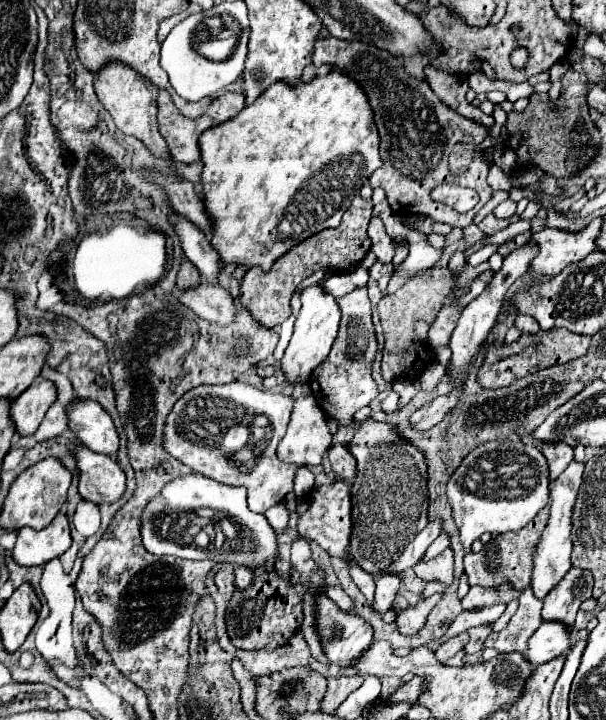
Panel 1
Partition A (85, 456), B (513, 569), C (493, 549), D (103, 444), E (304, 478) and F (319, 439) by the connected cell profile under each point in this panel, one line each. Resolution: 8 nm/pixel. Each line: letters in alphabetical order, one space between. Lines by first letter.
A
B C
D
E
F

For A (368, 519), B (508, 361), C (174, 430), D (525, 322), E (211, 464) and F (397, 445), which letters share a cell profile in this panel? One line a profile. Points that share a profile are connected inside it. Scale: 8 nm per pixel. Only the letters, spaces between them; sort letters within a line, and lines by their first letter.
A F
B
C E
D

